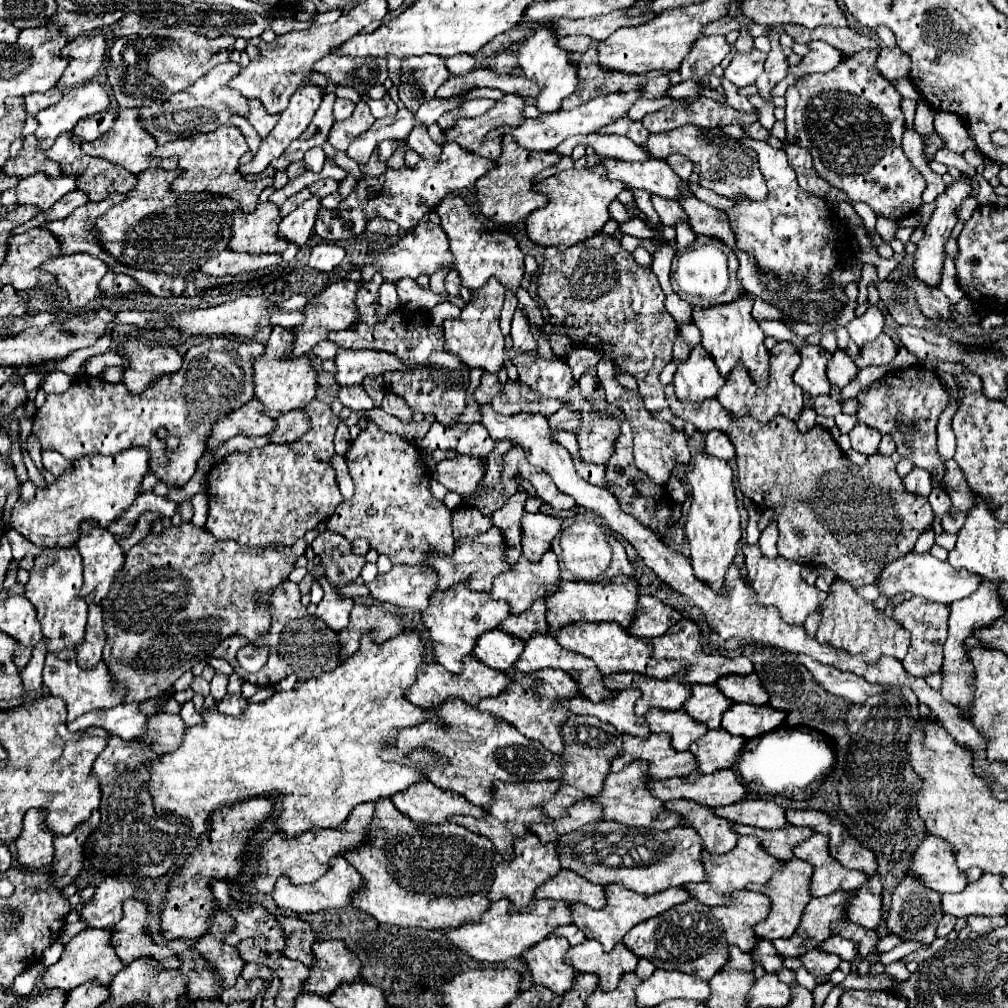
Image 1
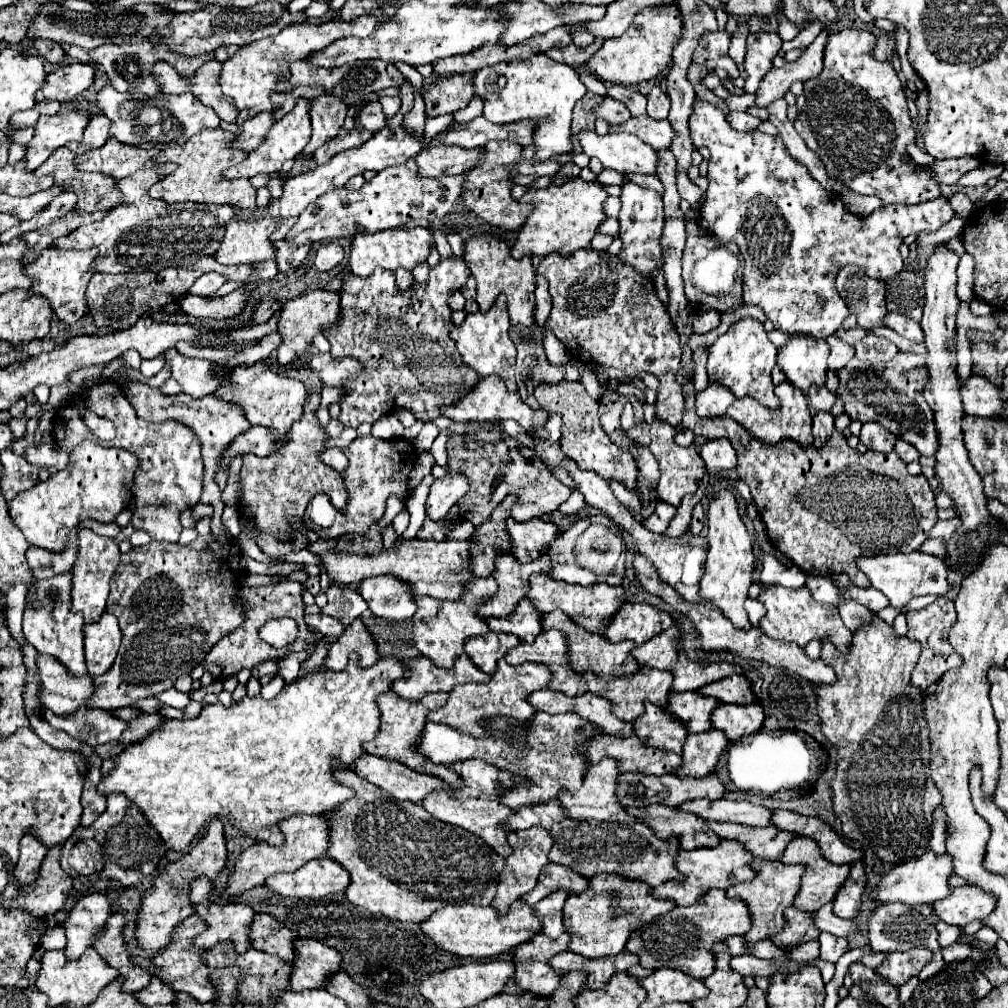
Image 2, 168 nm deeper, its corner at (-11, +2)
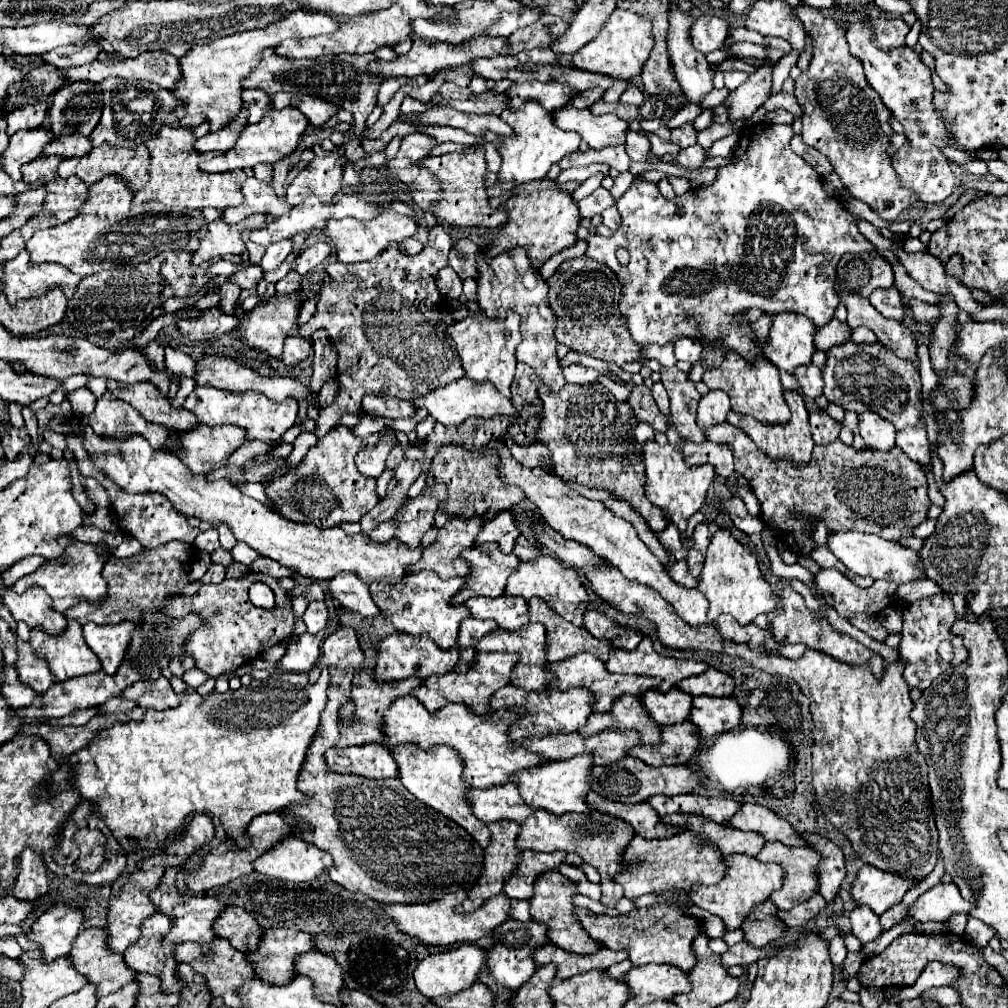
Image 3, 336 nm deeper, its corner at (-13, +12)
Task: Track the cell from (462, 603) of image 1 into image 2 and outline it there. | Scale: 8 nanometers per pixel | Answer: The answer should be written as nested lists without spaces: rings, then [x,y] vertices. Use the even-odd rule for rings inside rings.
[[[470,594],[454,602],[438,600],[432,596],[418,596],[418,612],[412,616],[412,622],[414,622],[414,642],[420,654],[434,660],[438,668],[452,668],[458,656],[464,652],[466,638],[490,632],[486,618],[478,614],[478,606],[492,596],[494,594],[486,594],[482,598],[474,598],[474,602],[470,602]]]

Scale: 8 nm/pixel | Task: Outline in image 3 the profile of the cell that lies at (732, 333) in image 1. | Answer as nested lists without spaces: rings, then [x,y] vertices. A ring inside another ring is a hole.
[[[728,352],[724,364],[720,368],[708,368],[702,380],[710,390],[724,390],[730,396],[732,410],[738,414],[752,416],[762,424],[786,424],[790,420],[790,410],[784,402],[784,388],[780,384],[778,368],[772,368],[772,364],[768,364],[762,354],[756,364],[750,366],[736,352]]]

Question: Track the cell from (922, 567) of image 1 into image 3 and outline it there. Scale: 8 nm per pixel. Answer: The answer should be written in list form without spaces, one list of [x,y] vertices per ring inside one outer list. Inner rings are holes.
[[[832,532],[826,542],[828,550],[856,576],[870,576],[874,580],[892,580],[898,584],[924,578],[924,566],[920,564],[918,552],[900,546],[898,542],[884,540],[874,534],[862,532]]]

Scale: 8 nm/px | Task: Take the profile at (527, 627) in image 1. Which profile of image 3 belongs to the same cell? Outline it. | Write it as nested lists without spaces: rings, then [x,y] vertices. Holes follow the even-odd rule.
[[[498,596],[498,598],[468,598],[466,602],[466,608],[470,610],[470,616],[472,618],[478,618],[478,620],[494,620],[502,630],[520,630],[522,624],[528,624],[528,604],[524,598],[520,596]]]

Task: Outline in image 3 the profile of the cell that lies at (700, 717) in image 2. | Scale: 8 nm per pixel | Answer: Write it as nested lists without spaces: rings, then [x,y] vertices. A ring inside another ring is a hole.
[[[672,688],[666,694],[648,690],[638,698],[648,710],[650,718],[660,726],[680,724],[688,720],[688,704],[692,704],[692,696],[688,696],[686,692],[680,692],[678,688]]]

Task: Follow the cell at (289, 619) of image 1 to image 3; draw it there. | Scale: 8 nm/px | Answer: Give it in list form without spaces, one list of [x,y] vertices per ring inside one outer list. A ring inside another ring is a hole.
[[[248,572],[238,578],[224,578],[220,584],[204,584],[196,596],[168,598],[158,606],[158,610],[170,618],[198,614],[204,620],[204,626],[200,630],[194,630],[186,638],[184,652],[186,656],[194,658],[198,670],[202,670],[204,674],[212,678],[224,672],[232,672],[240,668],[242,664],[258,658],[262,650],[274,644],[280,644],[292,632],[292,626],[294,626],[294,616],[292,616],[292,608],[290,608],[286,590],[278,584],[276,578],[268,574],[256,574],[256,572]],[[254,582],[264,582],[272,588],[274,598],[276,598],[276,606],[272,610],[256,608],[250,604],[248,588]]]

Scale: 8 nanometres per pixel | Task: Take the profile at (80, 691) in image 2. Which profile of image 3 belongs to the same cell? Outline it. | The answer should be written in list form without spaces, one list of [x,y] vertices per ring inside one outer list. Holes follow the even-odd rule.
[[[16,638],[16,650],[16,672],[20,682],[36,692],[46,692],[52,686],[48,666],[42,660],[36,660],[36,656],[32,656],[32,648],[28,648],[28,642],[22,642],[20,638]]]

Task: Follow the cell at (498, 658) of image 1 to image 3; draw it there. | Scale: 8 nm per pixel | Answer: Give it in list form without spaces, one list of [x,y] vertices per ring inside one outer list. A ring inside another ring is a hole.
[[[466,618],[460,624],[460,632],[458,632],[458,640],[456,646],[460,650],[460,660],[456,664],[454,672],[464,672],[468,670],[468,660],[472,660],[472,656],[476,656],[476,640],[480,640],[480,636],[496,630],[496,622],[492,620],[476,620],[476,618]]]

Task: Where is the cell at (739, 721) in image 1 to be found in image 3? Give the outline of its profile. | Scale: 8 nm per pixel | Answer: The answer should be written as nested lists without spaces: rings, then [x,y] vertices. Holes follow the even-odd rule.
[[[694,696],[690,722],[696,726],[700,738],[712,738],[722,732],[728,732],[740,724],[742,708],[734,698],[712,698],[712,696]]]

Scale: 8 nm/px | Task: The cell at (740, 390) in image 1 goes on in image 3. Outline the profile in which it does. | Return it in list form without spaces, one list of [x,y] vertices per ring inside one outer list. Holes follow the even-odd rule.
[[[786,392],[786,404],[792,412],[792,418],[788,424],[780,424],[776,428],[764,428],[764,424],[756,424],[756,420],[748,418],[748,416],[736,416],[736,412],[728,414],[728,424],[740,428],[746,436],[752,438],[752,442],[770,458],[770,460],[788,460],[796,466],[804,466],[808,464],[810,456],[812,456],[812,448],[814,448],[814,440],[810,434],[810,424],[808,424],[808,410],[804,406],[804,398],[798,392]]]

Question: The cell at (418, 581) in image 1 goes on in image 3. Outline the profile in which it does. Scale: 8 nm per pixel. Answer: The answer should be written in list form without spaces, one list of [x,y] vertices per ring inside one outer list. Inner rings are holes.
[[[350,572],[336,574],[328,586],[326,592],[334,598],[334,602],[350,612],[358,612],[366,618],[374,618],[380,612],[376,612],[376,604],[372,604],[368,584],[364,584],[360,578],[352,576]]]

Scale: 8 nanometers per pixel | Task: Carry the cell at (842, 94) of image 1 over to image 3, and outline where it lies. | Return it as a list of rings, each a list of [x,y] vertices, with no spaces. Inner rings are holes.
[[[806,4],[792,8],[792,16],[796,16],[796,20],[802,22],[804,30],[810,34],[812,38],[812,56],[810,56],[810,66],[806,72],[802,72],[796,78],[796,98],[804,110],[802,116],[802,138],[804,144],[820,150],[832,164],[832,168],[836,170],[836,174],[840,176],[842,184],[850,190],[850,194],[868,204],[882,220],[896,220],[896,216],[906,210],[910,206],[910,202],[916,200],[916,196],[912,196],[912,192],[904,192],[904,188],[900,188],[900,182],[896,182],[896,174],[892,172],[892,164],[890,164],[890,156],[886,154],[886,146],[890,144],[888,136],[892,134],[892,128],[888,124],[888,118],[892,114],[888,114],[888,108],[884,108],[884,102],[880,100],[880,96],[876,96],[876,92],[872,92],[872,88],[868,88],[868,82],[864,80],[864,70],[860,68],[860,62],[850,54],[848,44],[844,40],[844,26],[838,26],[838,22],[834,22],[832,18],[826,18],[824,14],[820,14],[820,10],[808,8]]]

